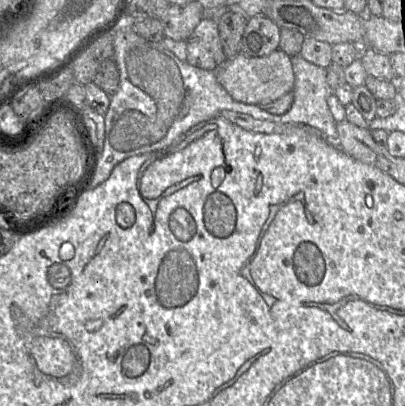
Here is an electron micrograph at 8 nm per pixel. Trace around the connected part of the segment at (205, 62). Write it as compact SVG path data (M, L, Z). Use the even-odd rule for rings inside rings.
M204 16L186 40L186 61L198 68L215 71L226 59L217 20Z

